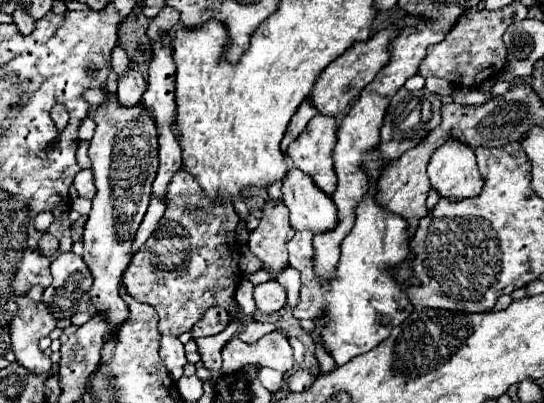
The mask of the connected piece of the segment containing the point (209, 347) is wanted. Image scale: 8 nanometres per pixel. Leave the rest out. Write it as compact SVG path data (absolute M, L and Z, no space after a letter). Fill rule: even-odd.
M231 322L227 326L225 332L217 334L217 336L205 336L205 338L197 338L197 346L199 346L199 352L201 352L201 360L203 360L203 366L211 372L211 384L217 386L219 378L223 378L223 372L221 372L221 348L231 340L231 336L237 332L237 324Z

